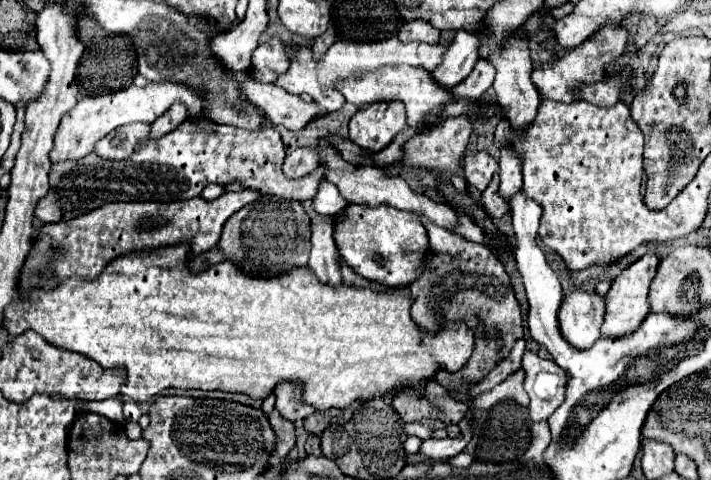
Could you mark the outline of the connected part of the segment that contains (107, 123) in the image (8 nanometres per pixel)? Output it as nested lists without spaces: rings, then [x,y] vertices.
[[[150,83],[146,87],[132,85],[128,89],[122,89],[122,91],[116,91],[116,93],[110,93],[110,95],[84,97],[62,117],[60,127],[56,131],[56,137],[54,137],[54,149],[50,153],[50,161],[60,163],[60,161],[68,161],[68,159],[82,159],[88,153],[92,153],[94,145],[104,135],[114,131],[116,127],[126,125],[126,123],[138,123],[138,121],[140,123],[152,123],[164,111],[168,111],[168,107],[174,101],[182,101],[188,107],[190,115],[202,113],[204,99],[200,97],[200,93],[186,87],[186,85],[180,85],[180,83]]]

